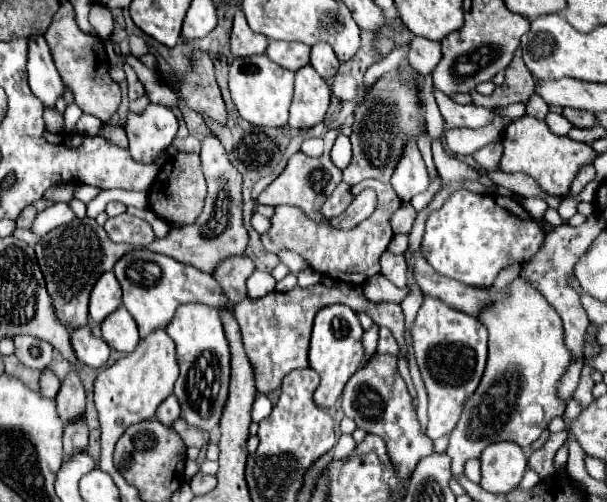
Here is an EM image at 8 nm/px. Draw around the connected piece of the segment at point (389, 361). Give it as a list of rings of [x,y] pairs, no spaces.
[[[374,353],[358,367],[342,391],[342,411],[346,417],[354,419],[360,429],[380,435],[386,441],[388,455],[402,477],[408,477],[422,457],[432,455],[432,441],[420,433],[416,411],[412,407],[406,383],[398,373],[398,357],[394,355]]]

